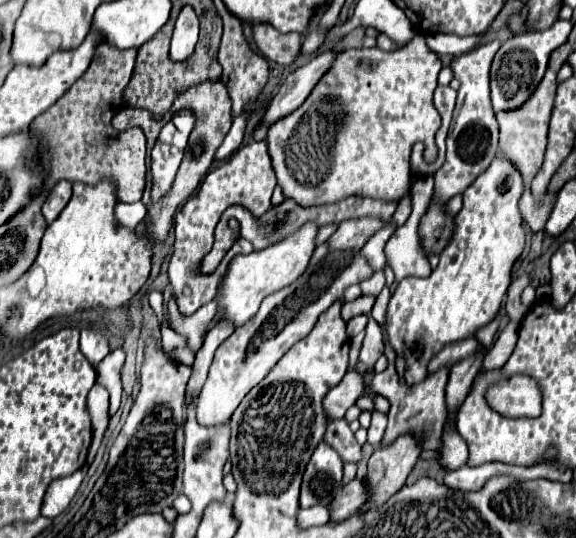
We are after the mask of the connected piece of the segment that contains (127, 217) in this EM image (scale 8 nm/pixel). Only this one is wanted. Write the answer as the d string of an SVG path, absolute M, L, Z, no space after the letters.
M118 201L114 205L114 209L116 209L114 215L116 215L118 223L128 227L128 229L136 229L136 225L146 217L146 207L140 201L136 201L136 203L122 203L122 201Z

